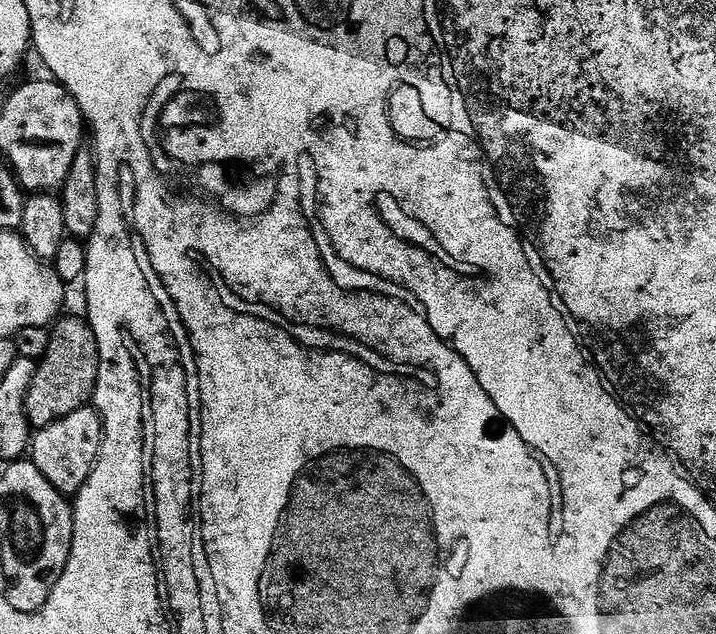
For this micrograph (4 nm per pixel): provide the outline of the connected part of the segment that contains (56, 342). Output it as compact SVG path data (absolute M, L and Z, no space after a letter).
M61 315L48 328L50 342L46 342L46 354L36 361L34 378L30 378L30 390L26 390L26 418L33 429L46 426L70 410L85 407L93 399L98 378L98 342L87 319L80 316Z

